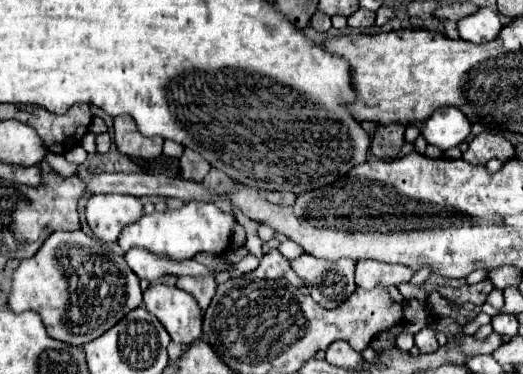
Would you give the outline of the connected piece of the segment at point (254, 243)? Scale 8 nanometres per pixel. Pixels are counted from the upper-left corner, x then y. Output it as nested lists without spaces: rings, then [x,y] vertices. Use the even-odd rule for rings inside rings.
[[[235,208],[235,214],[237,214],[237,222],[246,230],[246,242],[244,246],[250,253],[254,254],[258,259],[261,259],[263,257],[262,246],[264,242],[257,236],[257,226],[259,226],[259,224],[253,222],[253,220],[249,220],[249,218],[247,218],[241,210],[237,210],[237,208]]]

